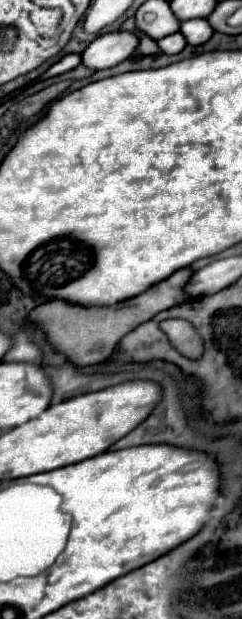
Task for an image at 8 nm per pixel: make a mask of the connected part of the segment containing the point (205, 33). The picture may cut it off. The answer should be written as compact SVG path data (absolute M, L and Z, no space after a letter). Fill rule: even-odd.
M190 19L190 21L182 23L180 33L186 35L188 45L202 45L212 37L214 29L210 27L210 23L206 19Z

